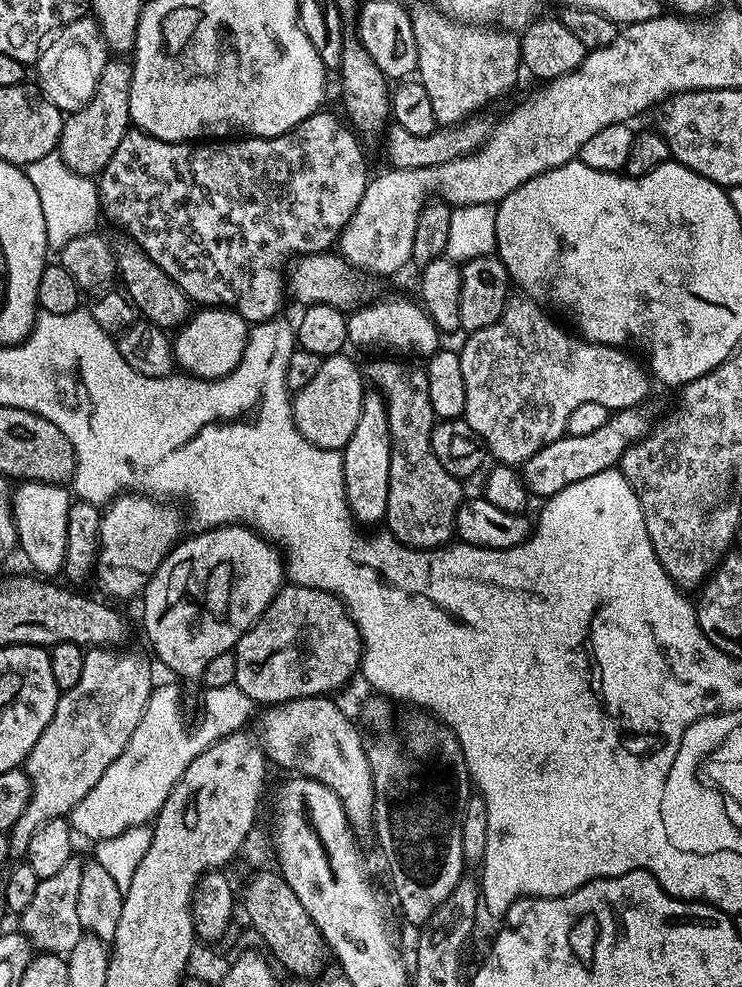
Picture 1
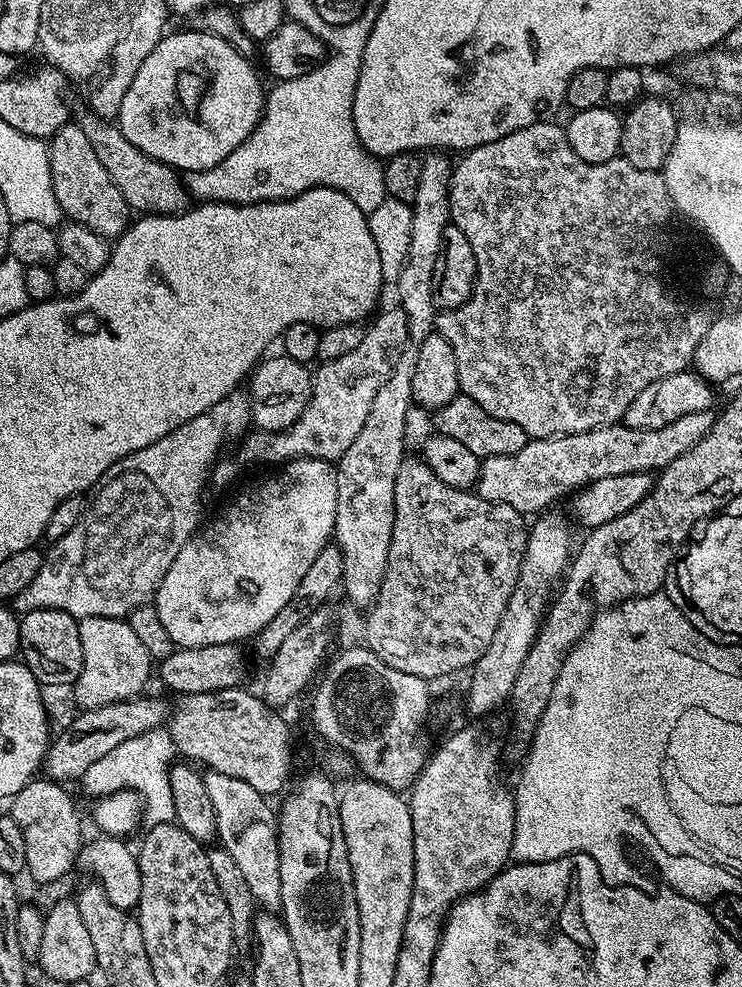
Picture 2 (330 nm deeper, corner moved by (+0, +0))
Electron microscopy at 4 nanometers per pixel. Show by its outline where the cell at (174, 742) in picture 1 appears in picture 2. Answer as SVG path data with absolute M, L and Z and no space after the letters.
M155 728L138 738L129 738L122 746L114 746L110 754L98 758L82 777L82 785L92 798L101 798L116 791L134 791L143 800L143 823L167 824L174 817L174 794L170 794L168 770L174 760L172 735L164 728Z

